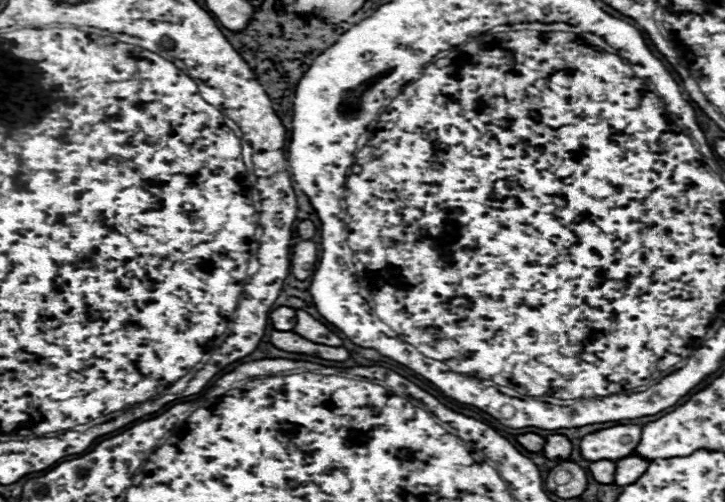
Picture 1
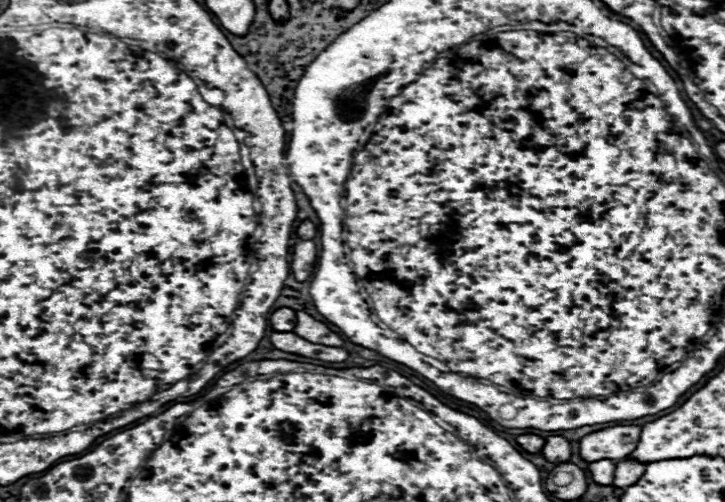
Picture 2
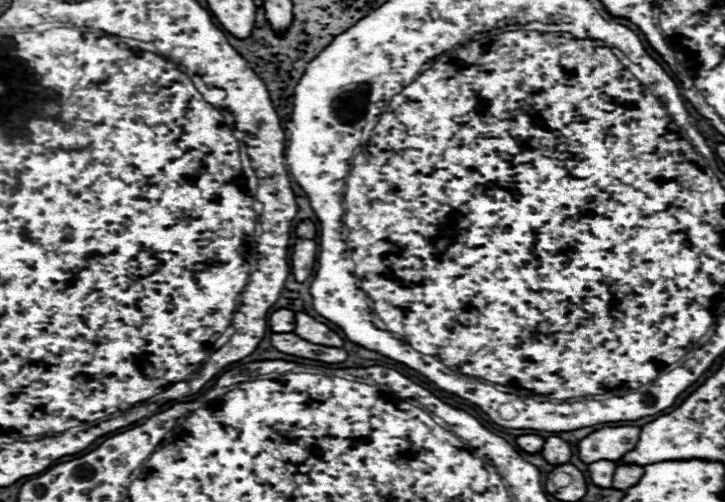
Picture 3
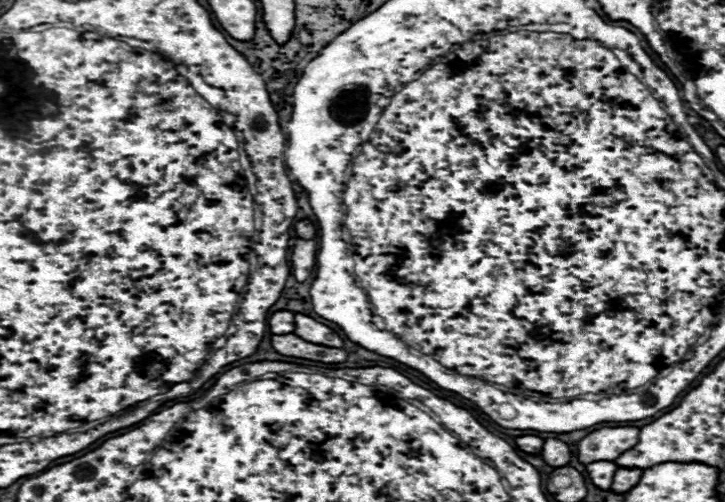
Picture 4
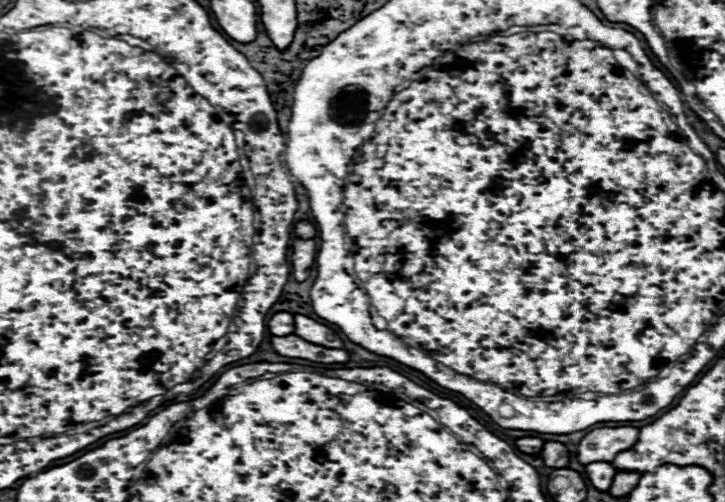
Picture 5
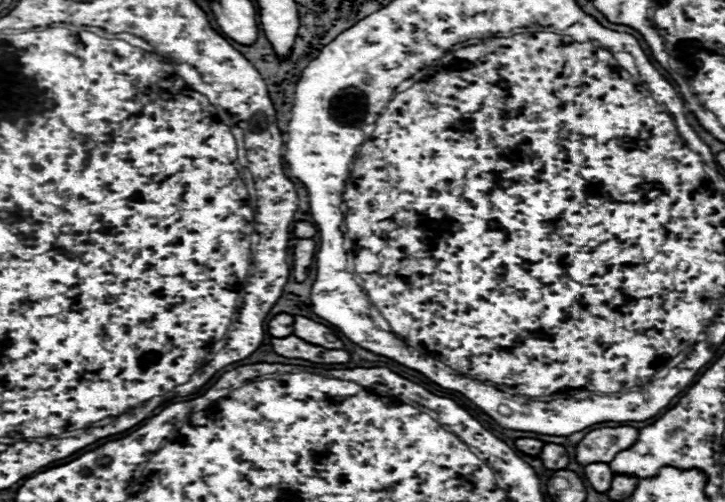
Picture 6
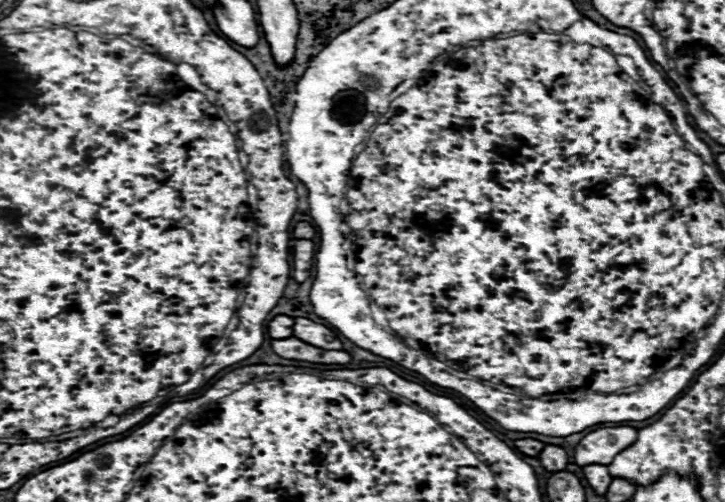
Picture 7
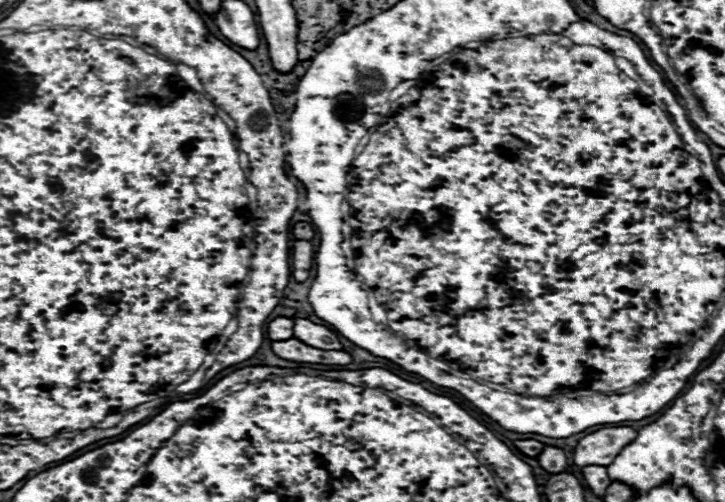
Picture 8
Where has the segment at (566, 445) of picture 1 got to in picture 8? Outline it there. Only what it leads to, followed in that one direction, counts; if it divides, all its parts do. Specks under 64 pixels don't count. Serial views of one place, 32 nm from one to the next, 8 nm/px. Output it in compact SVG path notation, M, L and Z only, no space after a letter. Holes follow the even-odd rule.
M546 446L542 450L542 454L538 456L538 462L540 462L540 466L546 472L552 472L552 474L564 472L566 466L568 466L568 460L566 460L564 450L562 448L556 448L556 446Z

